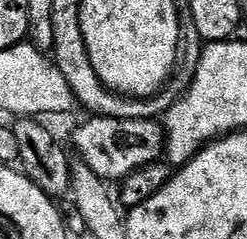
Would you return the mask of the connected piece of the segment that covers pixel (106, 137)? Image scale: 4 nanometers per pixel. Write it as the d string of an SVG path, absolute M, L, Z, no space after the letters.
M92 116L75 133L78 160L84 161L101 180L123 183L139 170L154 165L165 153L165 129L158 120L115 119Z

